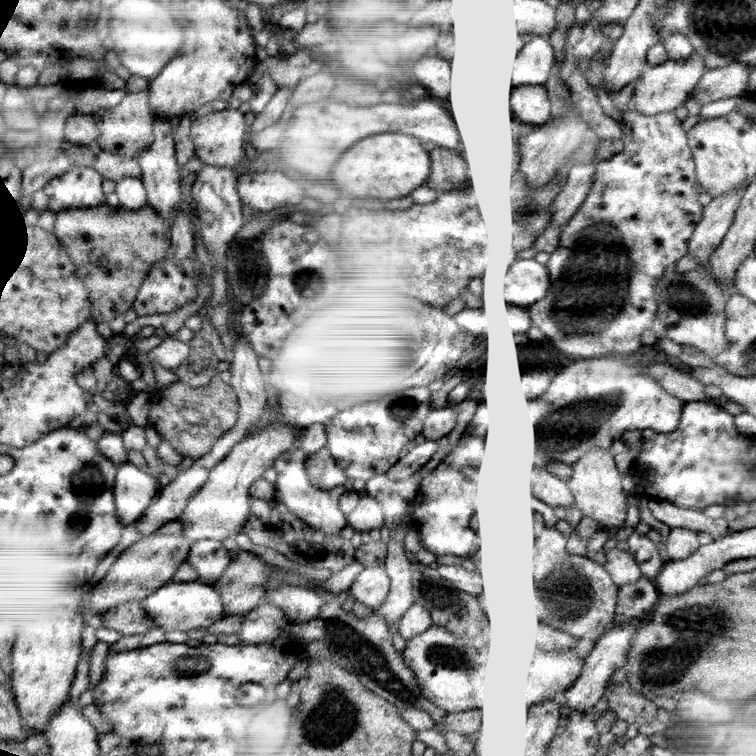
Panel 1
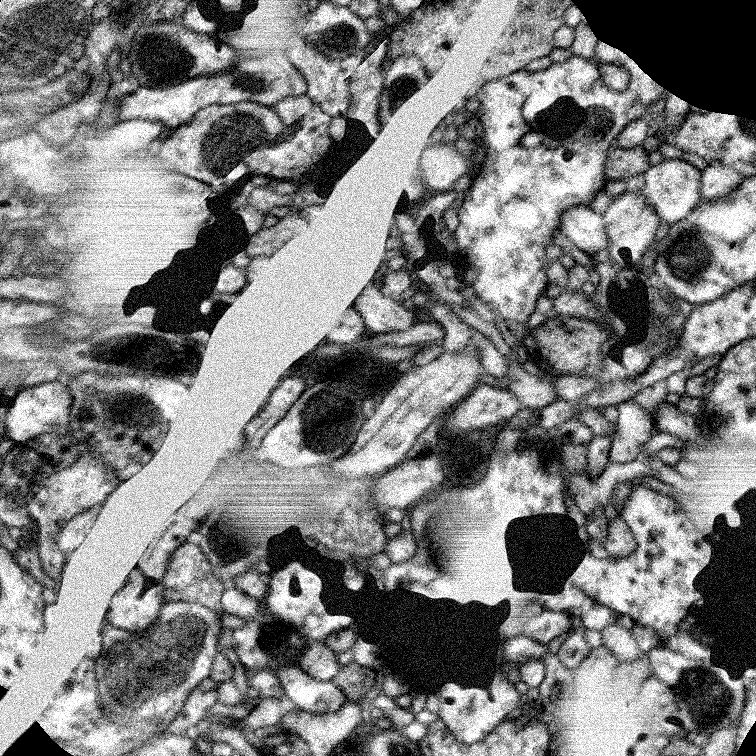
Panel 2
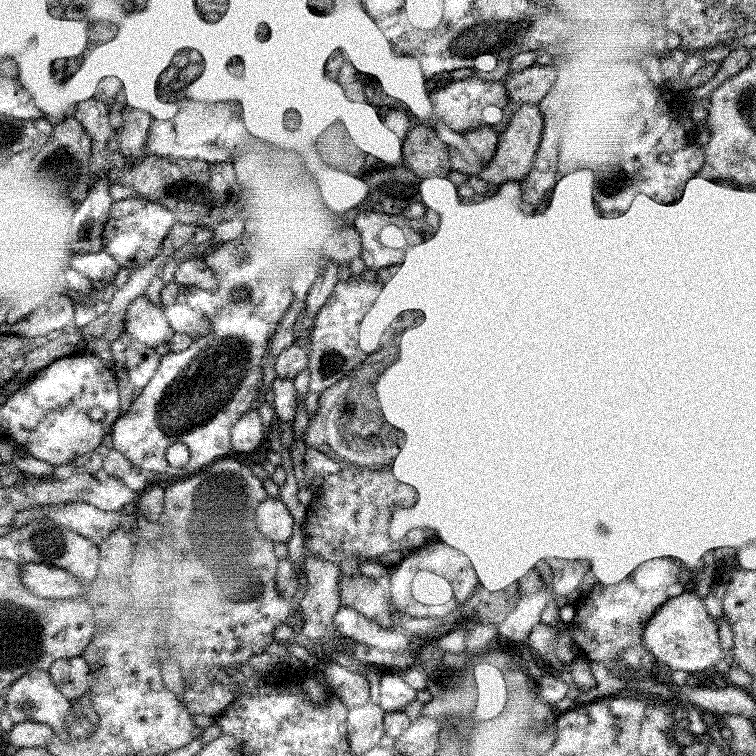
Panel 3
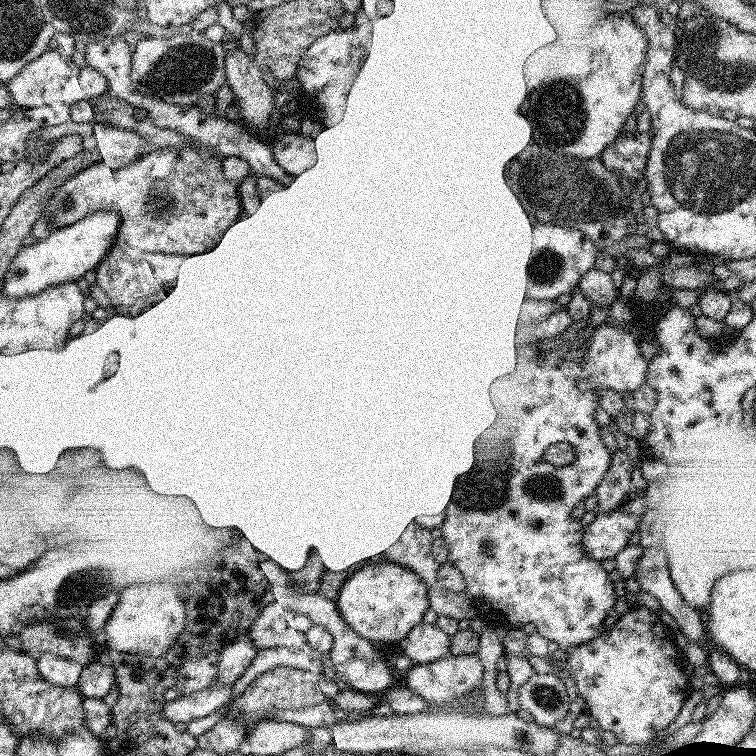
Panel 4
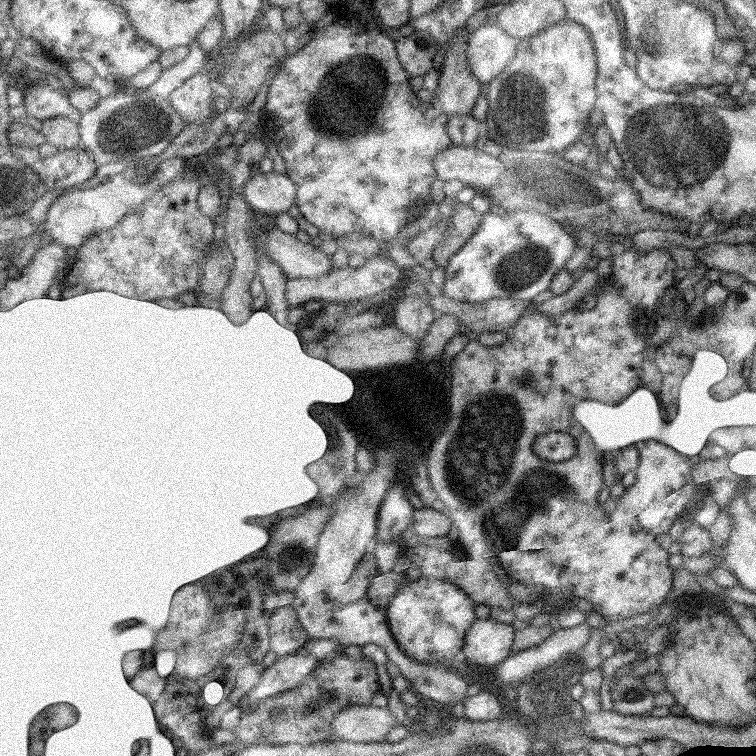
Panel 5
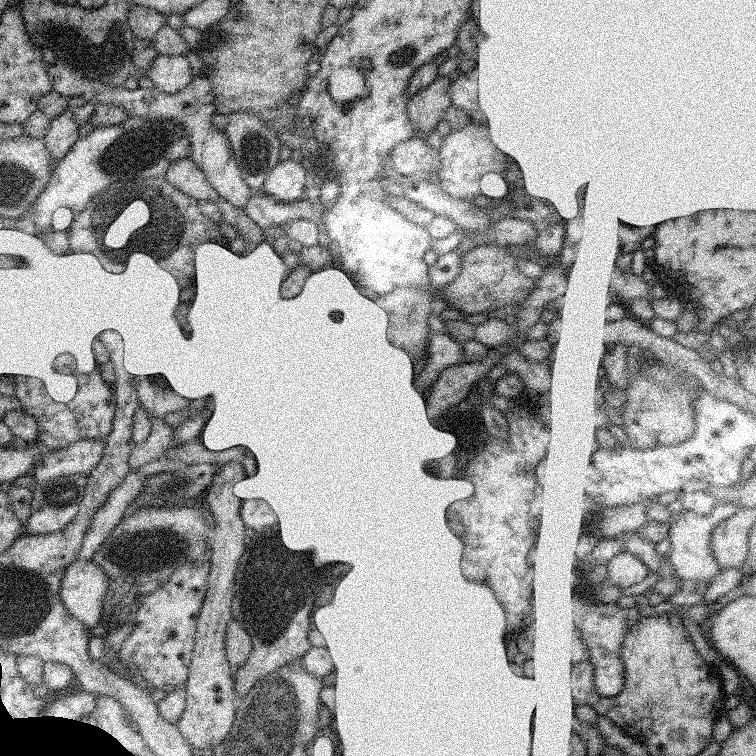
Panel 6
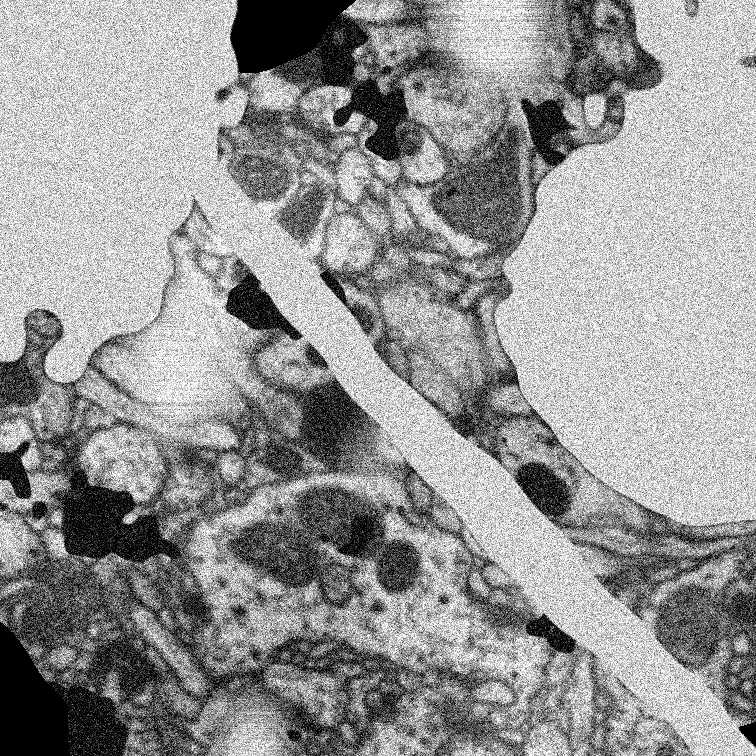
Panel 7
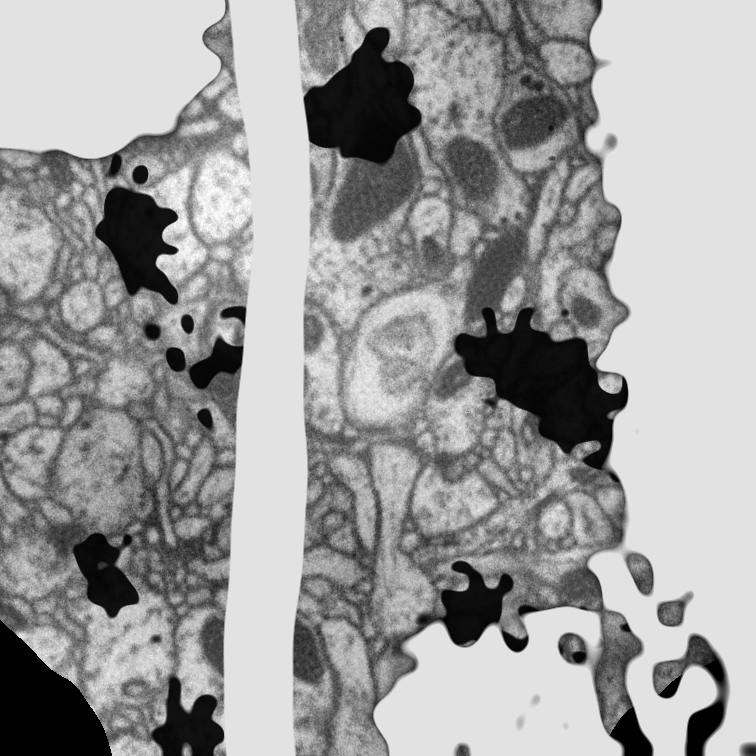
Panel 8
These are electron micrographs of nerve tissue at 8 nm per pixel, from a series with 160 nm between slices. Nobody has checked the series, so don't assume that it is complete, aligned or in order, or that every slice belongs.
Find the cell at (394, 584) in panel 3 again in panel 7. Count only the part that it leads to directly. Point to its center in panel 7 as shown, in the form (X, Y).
(121, 464)

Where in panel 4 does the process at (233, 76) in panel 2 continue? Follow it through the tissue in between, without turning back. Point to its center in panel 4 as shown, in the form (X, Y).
(70, 253)

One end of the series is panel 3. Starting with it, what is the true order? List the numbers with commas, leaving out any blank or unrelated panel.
3, 1, 8, 6, 2, 4, 5, 7

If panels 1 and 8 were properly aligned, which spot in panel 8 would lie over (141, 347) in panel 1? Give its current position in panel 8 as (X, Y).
(172, 515)

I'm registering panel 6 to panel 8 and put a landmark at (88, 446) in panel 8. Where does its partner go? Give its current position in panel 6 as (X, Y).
(667, 437)

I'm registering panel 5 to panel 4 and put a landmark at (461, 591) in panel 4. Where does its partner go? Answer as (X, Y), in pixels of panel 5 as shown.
(515, 592)

